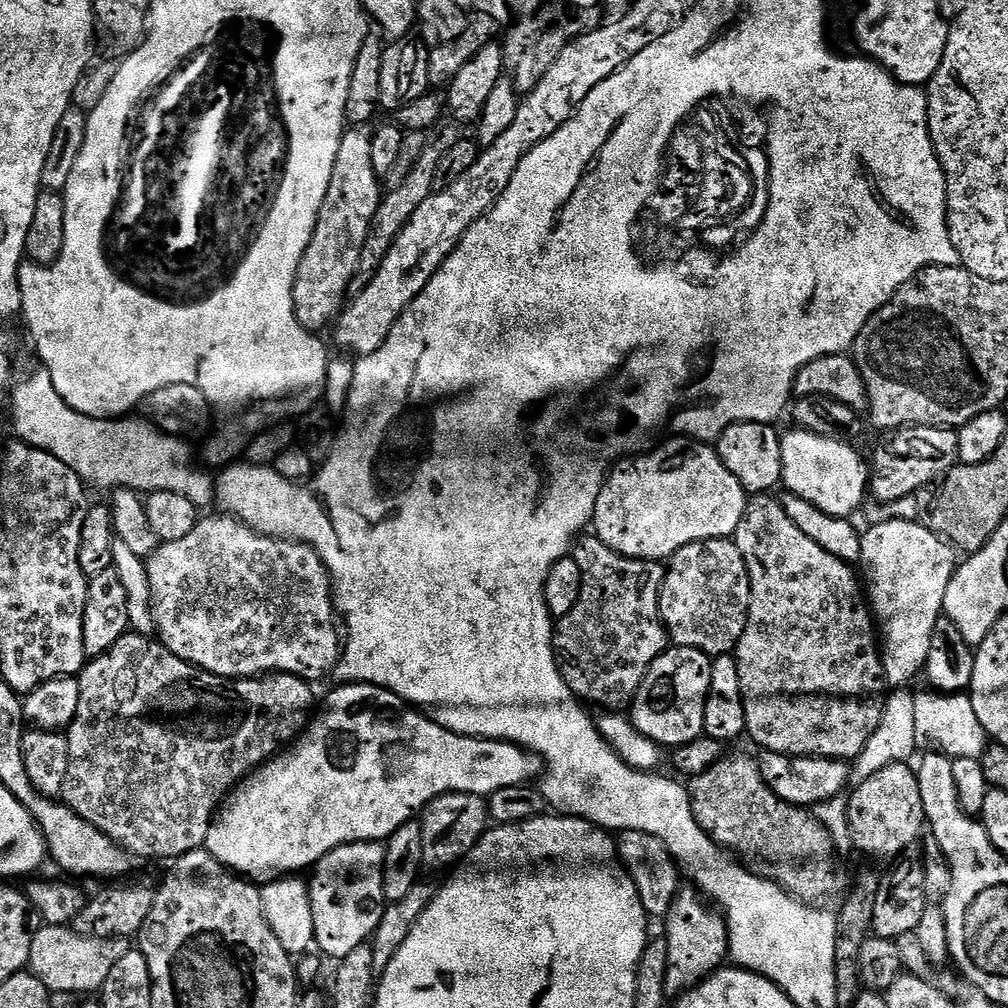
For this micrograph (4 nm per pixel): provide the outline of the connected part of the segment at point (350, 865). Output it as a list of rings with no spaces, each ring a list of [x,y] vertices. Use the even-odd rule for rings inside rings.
[[[380,842],[344,844],[326,854],[311,873],[310,891],[316,919],[316,943],[325,957],[341,958],[375,933],[384,917],[384,849]]]

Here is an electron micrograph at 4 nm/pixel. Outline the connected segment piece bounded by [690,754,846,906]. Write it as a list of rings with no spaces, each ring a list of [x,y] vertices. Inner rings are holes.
[[[725,755],[710,770],[691,777],[690,795],[692,809],[698,826],[722,848],[735,854],[747,867],[764,880],[772,880],[779,888],[784,888],[790,896],[809,906],[820,906],[831,896],[836,896],[846,888],[844,876],[836,872],[838,853],[832,843],[832,835],[826,826],[816,817],[815,811],[799,808],[774,794],[760,773],[760,765],[748,756]]]

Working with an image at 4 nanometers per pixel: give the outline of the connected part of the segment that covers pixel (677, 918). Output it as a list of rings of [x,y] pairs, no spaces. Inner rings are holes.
[[[681,887],[680,892],[674,898],[670,906],[668,915],[663,917],[664,931],[662,937],[667,945],[667,957],[669,959],[666,966],[665,997],[676,998],[681,994],[689,992],[692,988],[697,988],[703,980],[708,979],[714,972],[719,972],[725,967],[728,955],[728,923],[723,915],[695,887]]]

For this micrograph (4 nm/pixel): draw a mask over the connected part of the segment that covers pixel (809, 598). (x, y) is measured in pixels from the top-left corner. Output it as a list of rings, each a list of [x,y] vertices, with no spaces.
[[[772,494],[753,495],[742,514],[742,522],[738,522],[734,537],[738,550],[742,550],[742,558],[746,562],[746,570],[750,574],[752,583],[752,601],[748,611],[746,630],[734,649],[742,686],[744,713],[746,714],[744,730],[747,739],[750,738],[754,743],[761,744],[759,747],[769,752],[777,752],[783,756],[821,756],[827,760],[852,762],[862,754],[866,742],[870,742],[870,738],[878,730],[884,713],[886,681],[881,649],[878,647],[878,636],[874,631],[874,617],[865,593],[862,591],[862,584],[857,573],[845,560],[834,558],[834,554],[822,550],[822,546],[818,546],[818,542],[806,538],[806,534],[802,534],[802,530],[798,530],[798,526],[794,526],[794,522],[790,522],[783,503],[779,499],[775,500],[774,497],[775,495]]]

